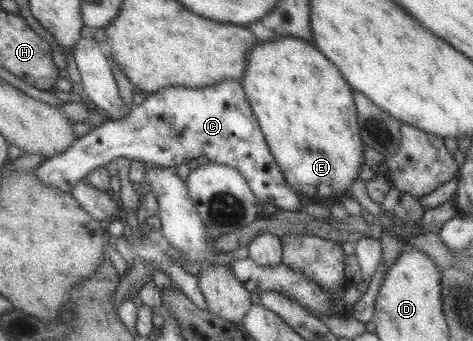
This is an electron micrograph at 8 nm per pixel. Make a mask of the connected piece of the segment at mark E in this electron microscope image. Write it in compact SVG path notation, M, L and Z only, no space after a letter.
M281 36L266 42L257 41L247 50L245 57L247 64L240 84L264 135L265 144L287 185L307 201L325 203L346 196L351 182L358 179L359 167L363 165L363 143L357 125L353 90L339 70L312 42L297 37Z

